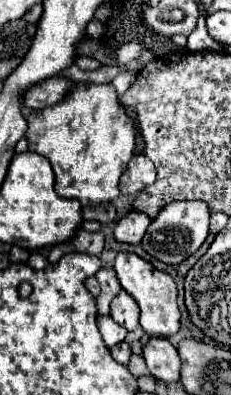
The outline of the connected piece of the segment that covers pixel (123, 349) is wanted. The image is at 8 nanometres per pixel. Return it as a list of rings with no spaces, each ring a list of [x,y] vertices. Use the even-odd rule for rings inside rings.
[[[121,342],[121,344],[117,344],[117,346],[111,348],[111,356],[113,356],[117,362],[127,364],[127,362],[129,362],[129,356],[131,356],[131,346],[129,346],[127,342]]]

